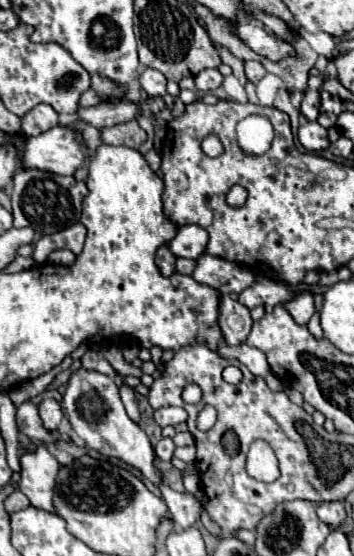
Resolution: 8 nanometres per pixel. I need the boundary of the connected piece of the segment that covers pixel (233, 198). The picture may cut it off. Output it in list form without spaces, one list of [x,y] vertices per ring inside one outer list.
[[[240,185],[233,186],[226,196],[227,203],[232,207],[241,207],[247,198],[247,191]]]

